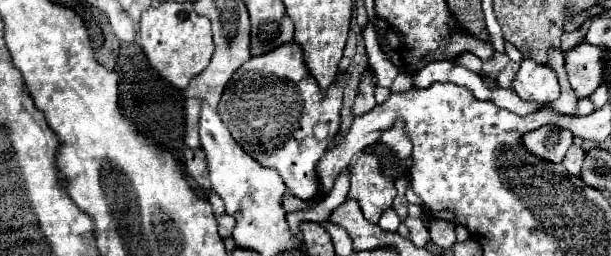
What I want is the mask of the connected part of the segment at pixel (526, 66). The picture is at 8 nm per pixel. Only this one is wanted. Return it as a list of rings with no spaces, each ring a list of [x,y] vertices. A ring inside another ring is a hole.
[[[522,59],[520,69],[512,79],[512,91],[522,101],[552,103],[560,95],[560,85],[550,67],[540,65],[534,59]]]

